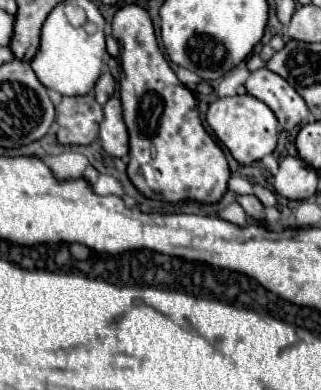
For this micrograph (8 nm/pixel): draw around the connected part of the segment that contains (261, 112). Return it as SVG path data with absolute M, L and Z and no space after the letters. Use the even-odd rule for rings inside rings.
M249 94L215 100L207 110L207 124L239 164L253 164L263 156L273 154L277 146L279 126L273 110Z

